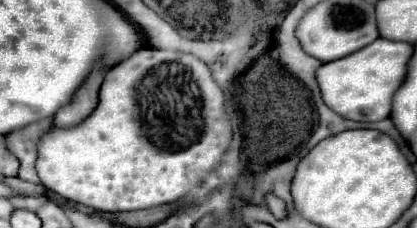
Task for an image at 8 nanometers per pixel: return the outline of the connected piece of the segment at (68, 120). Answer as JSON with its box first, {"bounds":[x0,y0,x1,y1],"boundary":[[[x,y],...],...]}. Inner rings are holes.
{"bounds":[53,71,103,127],"boundary":[[[93,71],[89,81],[85,81],[85,85],[77,91],[69,109],[61,109],[61,113],[57,113],[57,117],[53,117],[53,125],[55,127],[73,127],[73,125],[81,123],[83,119],[87,119],[99,103],[101,83],[103,83],[103,75],[99,71]]]}

